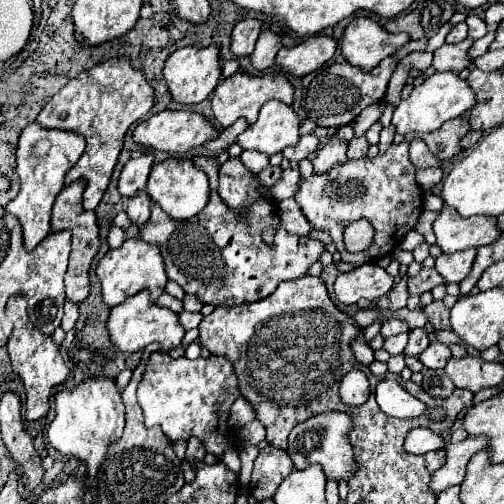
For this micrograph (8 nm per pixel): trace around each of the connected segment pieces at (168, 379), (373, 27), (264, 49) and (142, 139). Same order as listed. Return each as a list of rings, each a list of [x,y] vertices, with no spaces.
[[[151,353],[137,389],[147,427],[161,427],[171,443],[197,437],[207,453],[213,453],[215,457],[221,457],[225,447],[235,443],[235,439],[228,439],[232,433],[228,418],[237,397],[239,389],[233,367],[225,357],[217,355],[191,361],[187,357],[173,359],[169,353]]]
[[[355,17],[343,31],[341,53],[355,67],[371,71],[381,59],[393,55],[407,41],[407,35],[387,33],[369,17]]]
[[[263,31],[257,39],[255,51],[251,53],[251,63],[257,71],[263,71],[267,67],[273,65],[273,59],[277,55],[277,51],[281,49],[281,39],[279,35],[271,33],[271,31]]]
[[[161,111],[161,113],[157,113],[157,115],[153,115],[147,121],[137,125],[137,129],[133,131],[133,141],[139,145],[145,145],[145,147],[151,147],[155,151],[179,157],[179,155],[185,155],[187,151],[195,149],[195,147],[205,145],[207,141],[215,139],[217,135],[219,135],[219,131],[199,113],[193,113],[193,111]]]

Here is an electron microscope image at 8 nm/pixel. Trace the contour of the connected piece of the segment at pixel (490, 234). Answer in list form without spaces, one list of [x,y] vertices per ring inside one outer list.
[[[445,207],[433,223],[433,233],[443,253],[457,253],[469,247],[481,247],[493,243],[501,235],[499,229],[495,229],[495,219],[459,219],[455,211],[445,211]]]

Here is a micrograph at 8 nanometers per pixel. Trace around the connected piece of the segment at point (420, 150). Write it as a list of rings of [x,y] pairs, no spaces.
[[[421,139],[411,141],[409,153],[411,153],[411,163],[417,169],[427,169],[427,167],[433,167],[433,165],[439,165],[439,159],[435,159],[435,155],[427,149],[427,145]]]

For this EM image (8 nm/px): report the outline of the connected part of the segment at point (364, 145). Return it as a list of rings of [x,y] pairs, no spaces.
[[[359,137],[359,139],[351,139],[349,141],[349,151],[347,151],[347,157],[349,159],[363,159],[367,155],[367,149],[369,149],[369,143],[365,137]]]

